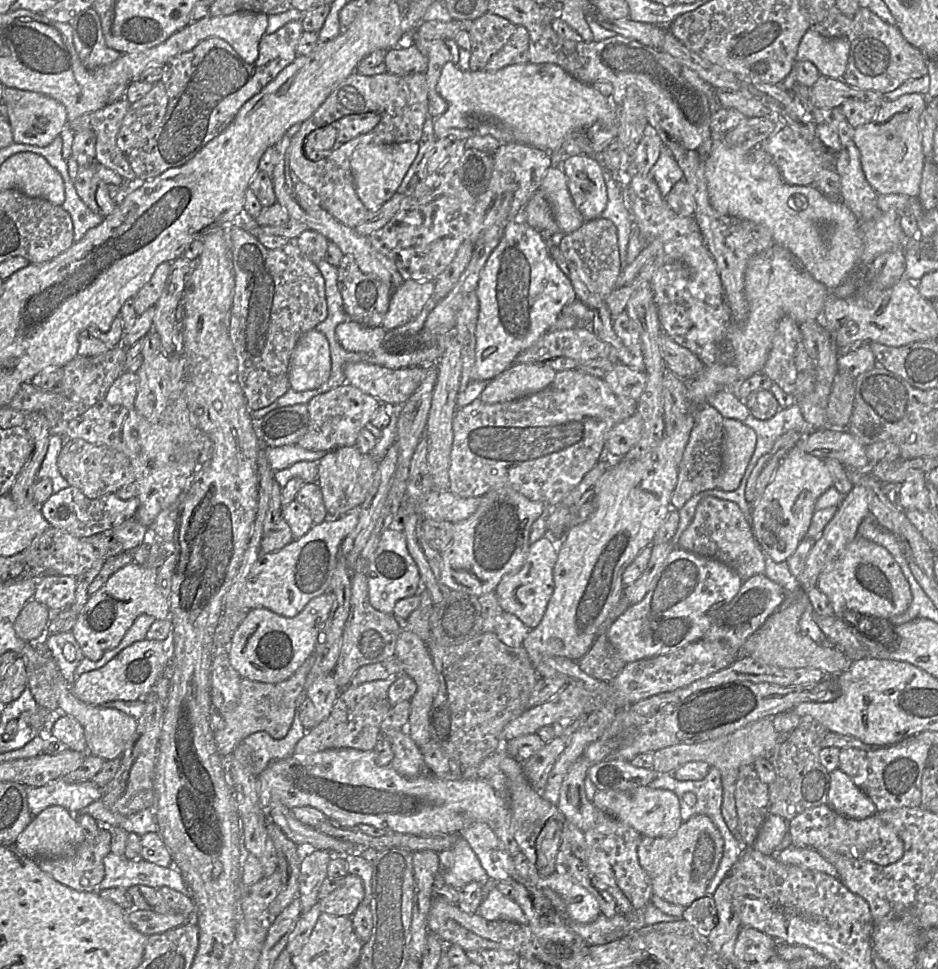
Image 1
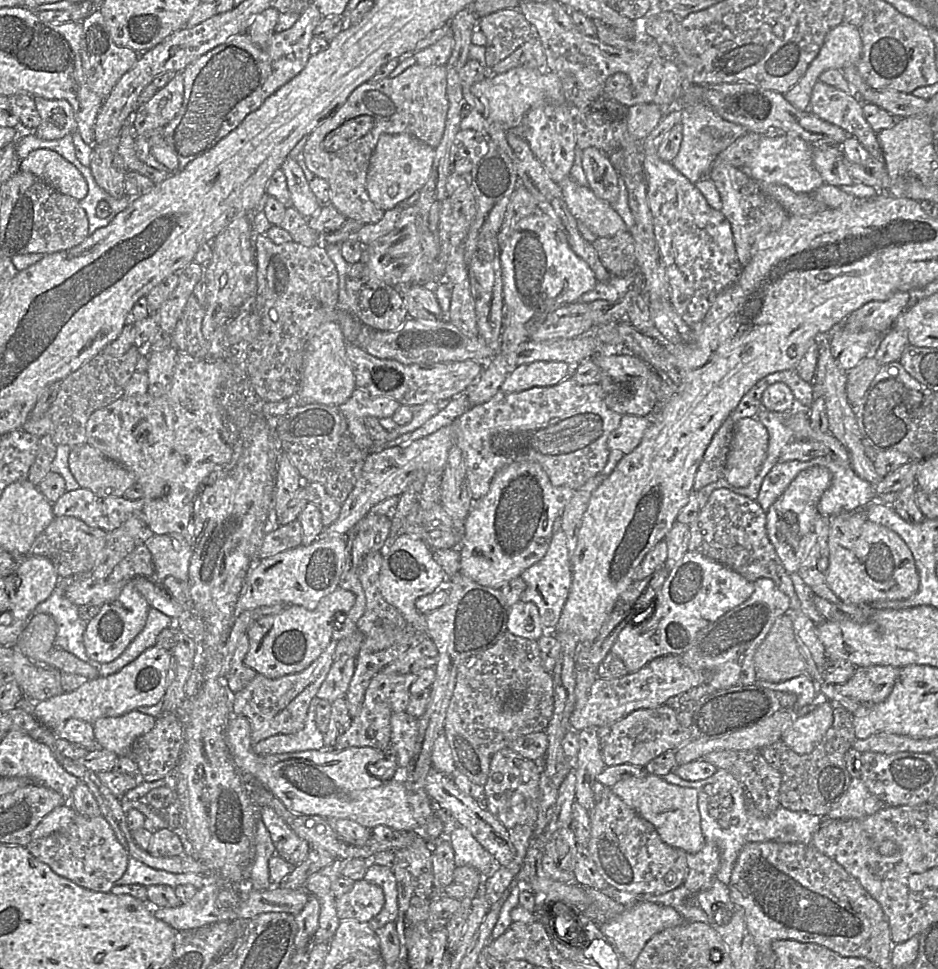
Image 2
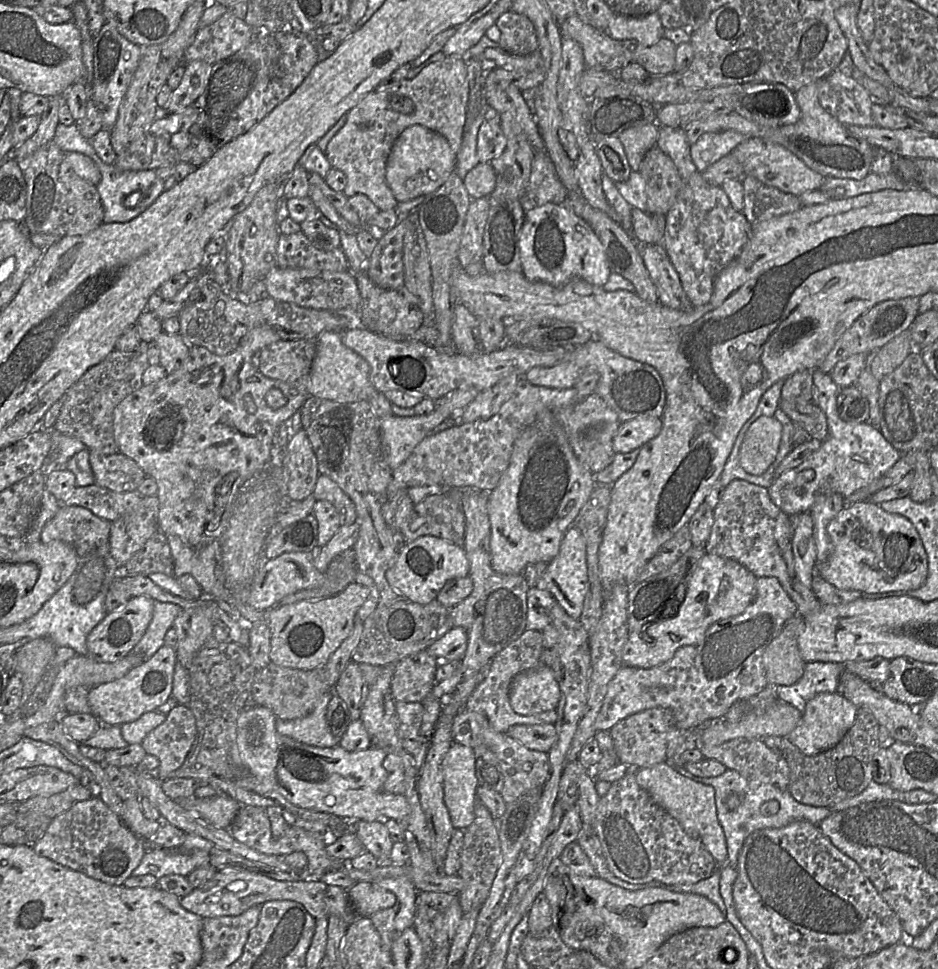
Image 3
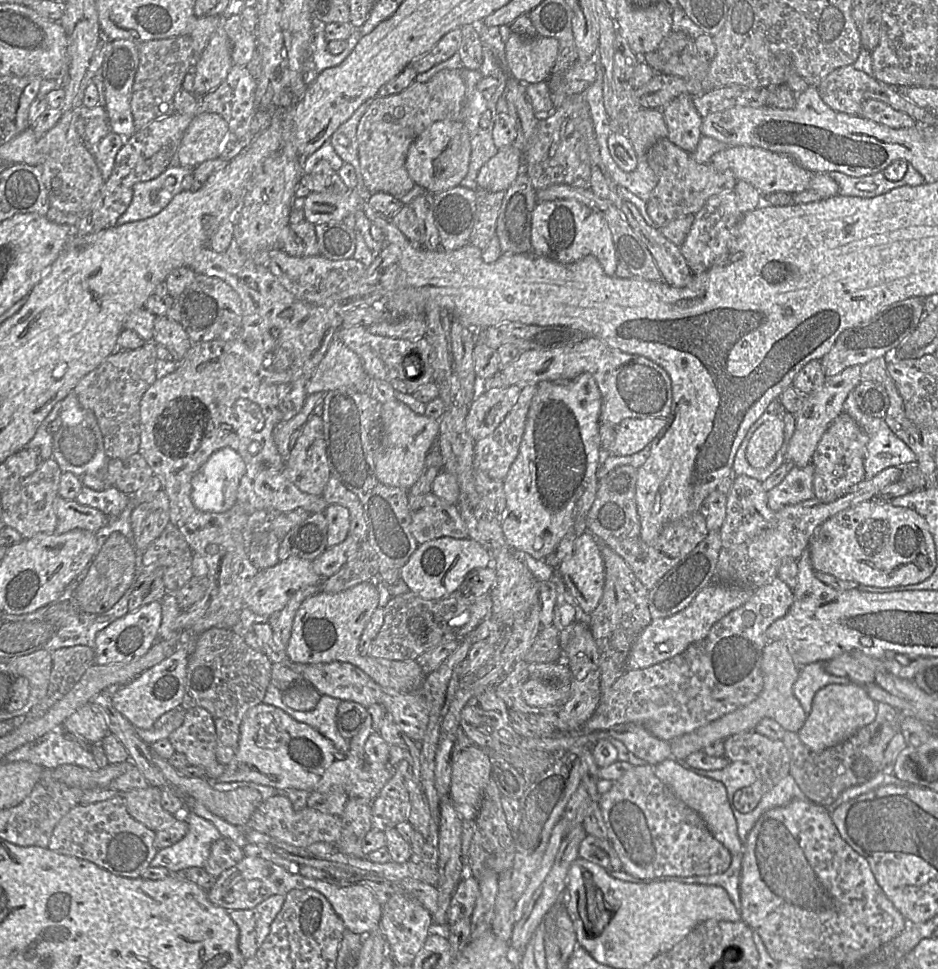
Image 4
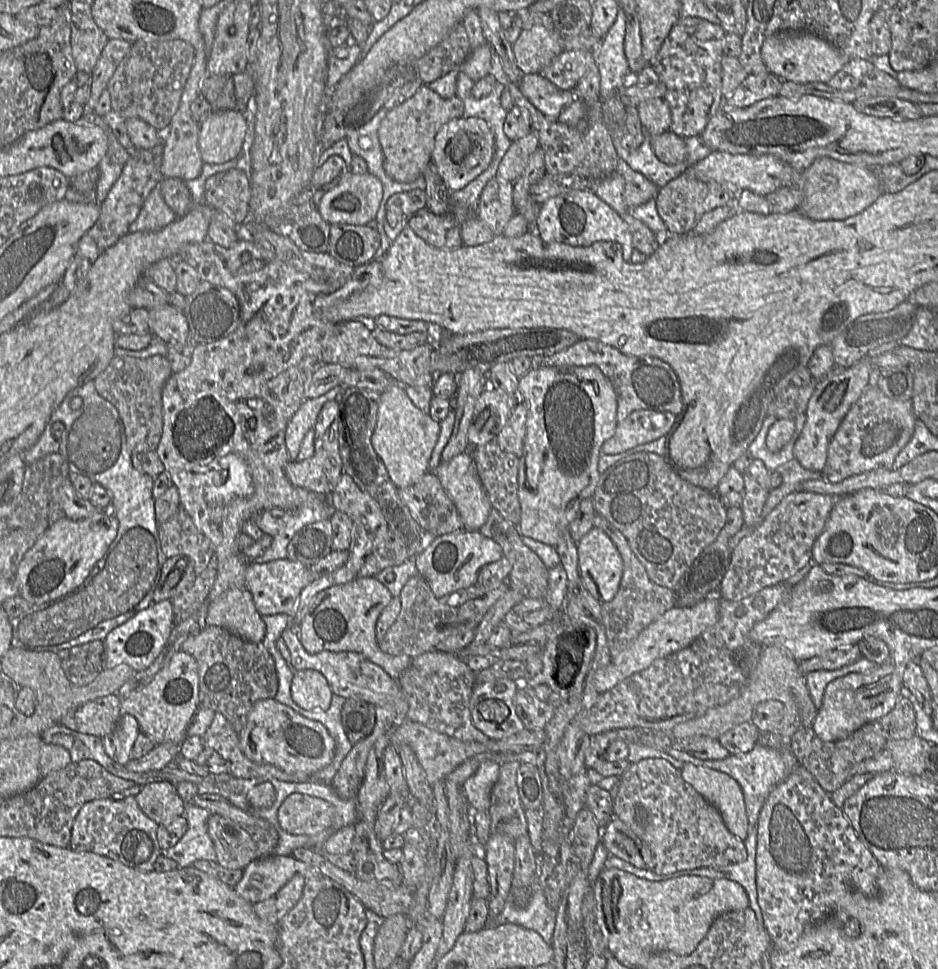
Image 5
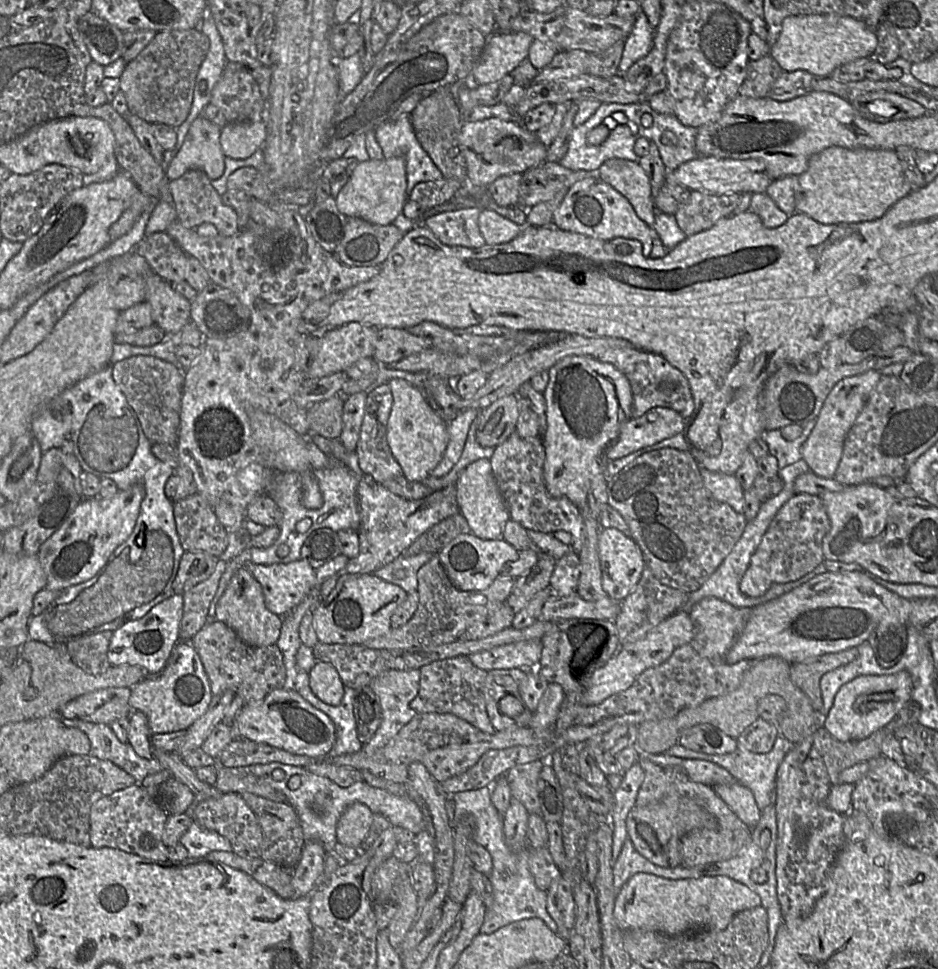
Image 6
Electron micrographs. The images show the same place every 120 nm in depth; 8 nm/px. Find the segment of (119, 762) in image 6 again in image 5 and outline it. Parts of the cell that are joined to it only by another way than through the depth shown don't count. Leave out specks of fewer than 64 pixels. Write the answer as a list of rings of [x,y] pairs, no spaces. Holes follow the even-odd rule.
[[[57,723],[41,734],[47,744],[60,745],[70,753],[70,761],[92,759],[112,773],[114,760],[104,750],[101,737],[73,731],[62,723]]]

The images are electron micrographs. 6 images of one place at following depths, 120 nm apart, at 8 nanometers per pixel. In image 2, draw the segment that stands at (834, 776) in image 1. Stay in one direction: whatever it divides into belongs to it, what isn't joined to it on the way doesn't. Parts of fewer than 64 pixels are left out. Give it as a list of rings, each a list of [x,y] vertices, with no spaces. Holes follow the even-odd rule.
[[[853,777],[846,792],[829,813],[828,819],[862,818],[889,807],[872,794],[859,777]]]

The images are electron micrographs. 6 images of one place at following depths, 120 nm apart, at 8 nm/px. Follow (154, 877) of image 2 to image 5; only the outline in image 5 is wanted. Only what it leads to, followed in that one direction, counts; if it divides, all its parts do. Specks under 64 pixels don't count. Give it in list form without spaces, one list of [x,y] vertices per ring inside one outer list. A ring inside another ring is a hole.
[[[187,804],[183,815],[188,821],[188,829],[178,843],[163,850],[162,855],[176,861],[179,868],[192,867],[198,860],[216,862],[214,844],[207,829],[210,814],[205,808]]]

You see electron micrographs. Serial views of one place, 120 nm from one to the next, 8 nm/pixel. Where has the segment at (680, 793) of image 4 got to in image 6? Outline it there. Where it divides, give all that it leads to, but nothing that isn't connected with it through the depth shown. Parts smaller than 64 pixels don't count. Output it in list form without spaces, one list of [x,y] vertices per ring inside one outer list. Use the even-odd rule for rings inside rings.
[[[738,782],[715,784],[712,788],[746,826],[753,829],[758,824],[762,811],[749,788]]]

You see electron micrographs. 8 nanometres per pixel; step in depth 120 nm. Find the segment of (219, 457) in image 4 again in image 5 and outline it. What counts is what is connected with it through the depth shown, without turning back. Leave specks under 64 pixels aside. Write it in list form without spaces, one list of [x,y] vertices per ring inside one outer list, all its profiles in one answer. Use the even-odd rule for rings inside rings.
[[[229,453],[219,460],[217,469],[208,472],[204,497],[209,503],[221,504],[249,496],[253,491],[253,478],[246,461],[238,454]]]

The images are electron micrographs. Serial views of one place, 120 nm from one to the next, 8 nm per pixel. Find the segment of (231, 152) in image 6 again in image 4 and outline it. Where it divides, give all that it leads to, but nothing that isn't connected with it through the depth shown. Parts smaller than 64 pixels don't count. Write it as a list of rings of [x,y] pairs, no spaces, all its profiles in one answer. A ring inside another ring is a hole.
[[[202,113],[193,118],[169,166],[195,167],[202,162],[219,158],[229,142],[236,137],[230,133],[228,123],[217,113]]]

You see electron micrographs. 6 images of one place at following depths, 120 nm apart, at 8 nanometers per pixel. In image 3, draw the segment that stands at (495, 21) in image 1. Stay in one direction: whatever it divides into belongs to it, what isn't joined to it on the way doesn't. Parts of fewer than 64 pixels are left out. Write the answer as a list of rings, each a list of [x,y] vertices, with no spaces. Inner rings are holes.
[[[508,11],[495,26],[500,30],[498,46],[513,55],[527,55],[538,48],[538,38],[531,21],[524,15]]]

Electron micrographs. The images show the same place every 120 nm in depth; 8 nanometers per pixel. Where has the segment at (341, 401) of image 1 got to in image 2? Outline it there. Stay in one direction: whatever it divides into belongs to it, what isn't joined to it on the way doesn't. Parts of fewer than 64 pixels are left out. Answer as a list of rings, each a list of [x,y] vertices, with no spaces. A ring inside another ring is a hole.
[[[354,389],[351,396],[338,407],[347,419],[348,433],[360,447],[371,448],[374,442],[362,427],[363,418],[374,416],[379,419],[392,416],[402,405],[390,398],[372,395]]]

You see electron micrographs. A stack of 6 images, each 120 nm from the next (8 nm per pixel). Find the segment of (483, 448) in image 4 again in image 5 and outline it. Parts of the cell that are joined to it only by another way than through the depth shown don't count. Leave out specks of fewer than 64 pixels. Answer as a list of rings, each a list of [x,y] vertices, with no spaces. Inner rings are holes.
[[[521,400],[513,407],[507,423],[495,439],[502,450],[523,456],[527,416],[527,405]]]

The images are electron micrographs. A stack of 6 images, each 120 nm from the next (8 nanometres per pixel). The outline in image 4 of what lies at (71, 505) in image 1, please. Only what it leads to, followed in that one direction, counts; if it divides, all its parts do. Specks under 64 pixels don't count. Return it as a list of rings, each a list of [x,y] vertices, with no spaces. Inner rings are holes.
[[[83,486],[75,501],[96,508],[109,517],[118,516],[132,501],[134,496],[121,492],[114,486],[94,490]]]

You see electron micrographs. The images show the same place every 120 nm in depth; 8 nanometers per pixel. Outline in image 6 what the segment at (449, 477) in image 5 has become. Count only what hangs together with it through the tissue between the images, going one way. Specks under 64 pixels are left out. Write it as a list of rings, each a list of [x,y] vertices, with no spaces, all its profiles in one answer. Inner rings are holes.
[[[479,459],[469,464],[453,486],[456,490],[459,512],[467,520],[469,530],[481,538],[501,538],[504,526],[511,517],[494,478],[490,459]]]

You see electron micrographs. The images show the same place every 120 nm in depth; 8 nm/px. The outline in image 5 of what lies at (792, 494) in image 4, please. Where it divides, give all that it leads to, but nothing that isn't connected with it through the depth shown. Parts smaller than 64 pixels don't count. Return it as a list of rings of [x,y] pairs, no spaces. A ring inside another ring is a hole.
[[[795,459],[779,466],[776,471],[781,475],[782,482],[779,487],[770,491],[762,511],[762,518],[769,515],[786,496],[801,491],[800,487],[805,481],[821,478],[821,473],[804,469]]]

